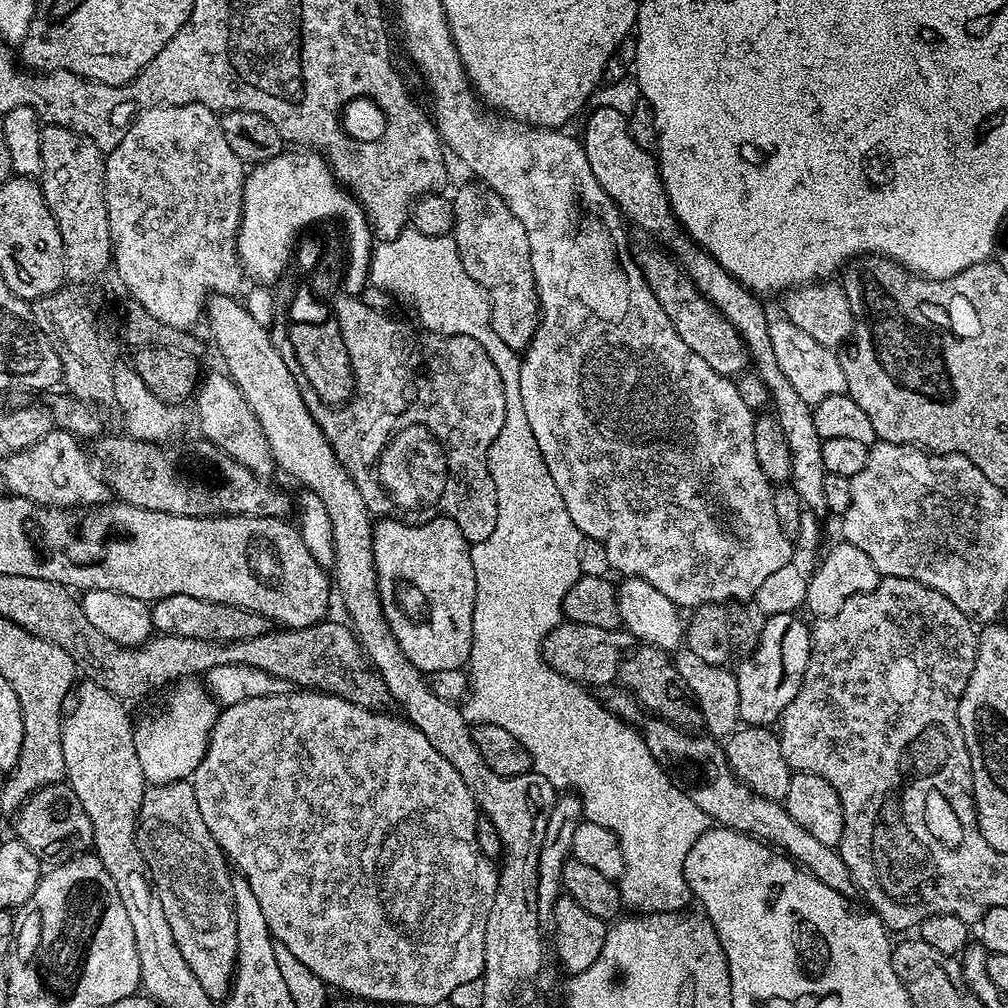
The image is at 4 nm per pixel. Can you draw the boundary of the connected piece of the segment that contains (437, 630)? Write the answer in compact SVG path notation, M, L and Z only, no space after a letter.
M438 514L433 520L426 521L425 524L403 524L400 520L388 519L392 518L380 518L375 521L372 530L372 550L376 567L376 590L380 593L380 605L384 611L384 617L392 628L392 634L398 642L402 654L406 658L410 658L410 662L419 672L431 674L438 670L463 669L467 665L468 655L472 649L472 623L474 622L474 602L476 601L476 579L474 578L470 543L455 522L445 514Z

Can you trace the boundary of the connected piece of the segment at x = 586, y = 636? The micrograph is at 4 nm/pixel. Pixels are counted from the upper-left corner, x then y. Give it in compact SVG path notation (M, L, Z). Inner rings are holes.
M561 622L544 639L540 653L544 655L545 664L566 679L573 680L575 684L594 684L593 687L600 688L611 685L619 677L620 663L629 655L633 644L632 635L623 630Z

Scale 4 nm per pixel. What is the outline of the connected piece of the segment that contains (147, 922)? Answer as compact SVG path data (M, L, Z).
M89 680L77 683L62 717L62 758L66 783L73 788L93 826L91 847L102 866L106 866L106 874L110 874L110 879L118 889L118 898L122 898L122 907L130 918L130 927L134 929L134 946L138 946L140 983L143 991L152 997L153 994L172 994L180 986L196 986L198 978L194 978L194 970L186 966L186 958L182 958L182 950L178 950L178 942L174 942L174 934L170 934L170 922L166 922L162 902L136 845L136 821L140 819L140 802L144 797L146 781L132 741L134 720L133 717L128 717L124 708L127 708L125 701L102 690L102 686Z

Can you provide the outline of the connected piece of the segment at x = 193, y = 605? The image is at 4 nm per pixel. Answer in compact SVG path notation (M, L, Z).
M170 595L157 600L149 612L153 629L159 635L201 638L202 641L244 641L262 636L270 628L270 622L262 615L225 604L207 603L205 600L190 598L189 595Z

